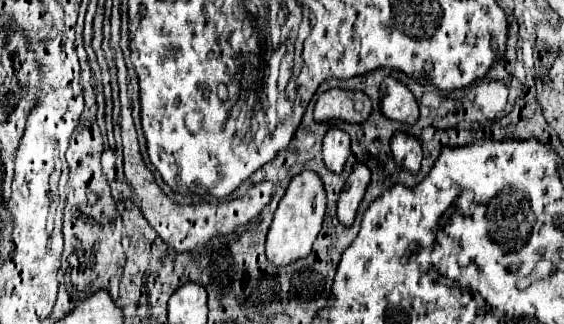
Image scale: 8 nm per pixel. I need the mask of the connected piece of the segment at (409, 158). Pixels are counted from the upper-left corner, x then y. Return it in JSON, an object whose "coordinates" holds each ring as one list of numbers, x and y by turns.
{"coordinates":[[396,132,392,138,392,158,396,162,396,166,404,168,410,174,416,174,420,170,420,162,422,162,422,148,420,142,408,134]]}

